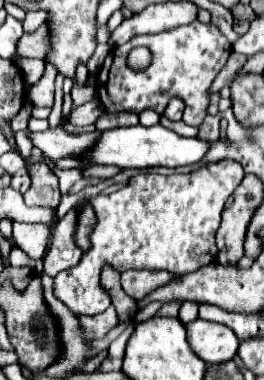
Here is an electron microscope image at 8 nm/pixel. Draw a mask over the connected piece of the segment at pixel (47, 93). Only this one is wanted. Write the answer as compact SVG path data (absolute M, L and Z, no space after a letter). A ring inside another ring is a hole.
M46 63L44 75L40 77L40 81L30 89L30 99L36 107L52 107L54 103L54 79L56 79L58 71Z

